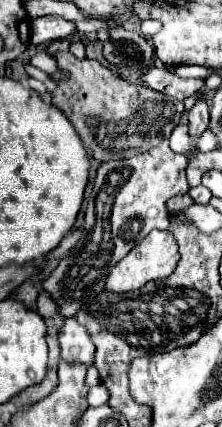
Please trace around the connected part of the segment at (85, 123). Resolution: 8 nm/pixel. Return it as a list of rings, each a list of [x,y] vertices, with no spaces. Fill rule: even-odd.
[[[57,52],[55,60],[59,64],[59,70],[67,70],[69,72],[69,80],[57,80],[57,88],[51,92],[53,104],[69,118],[69,122],[73,124],[73,128],[77,130],[79,138],[83,140],[85,148],[89,150],[89,154],[99,160],[99,162],[107,162],[111,158],[129,158],[135,154],[141,154],[143,150],[149,150],[151,146],[157,146],[163,138],[169,138],[173,128],[177,124],[181,124],[183,120],[183,102],[159,94],[155,90],[147,90],[145,86],[133,86],[127,84],[125,80],[121,80],[117,74],[113,74],[109,68],[101,66],[97,60],[77,60],[71,52]]]

